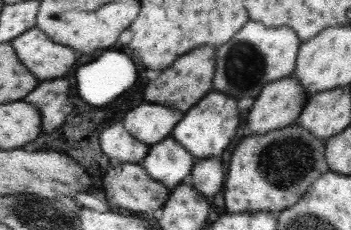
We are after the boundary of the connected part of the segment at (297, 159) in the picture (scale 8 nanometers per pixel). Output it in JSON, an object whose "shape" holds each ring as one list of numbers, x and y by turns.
{"shape":[[291,124,287,130,255,134,237,144,229,160,220,198,225,200,227,214,235,212,277,212,298,204,310,186,331,170,326,162,326,140,315,138,309,130]]}

